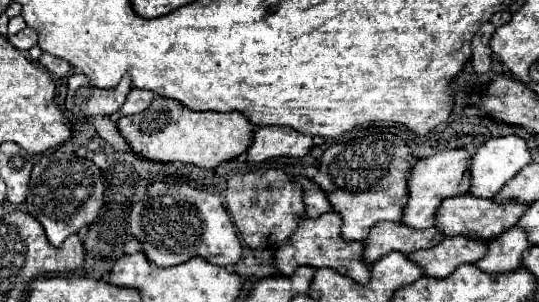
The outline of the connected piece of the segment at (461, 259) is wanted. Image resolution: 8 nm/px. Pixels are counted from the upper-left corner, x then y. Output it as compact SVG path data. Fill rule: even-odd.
M460 235L444 239L432 249L414 251L408 255L408 259L422 267L426 277L444 279L454 273L456 267L464 263L476 263L478 259L482 259L482 255L486 255L486 243Z

